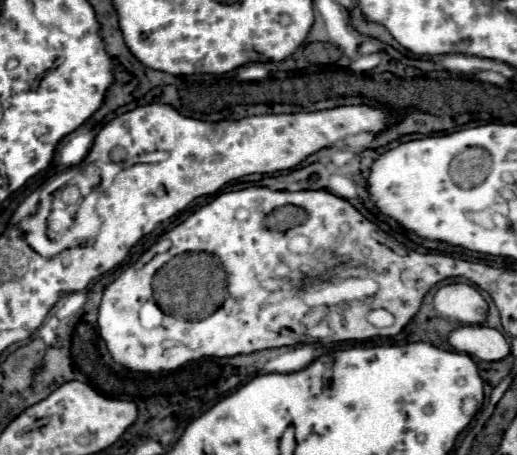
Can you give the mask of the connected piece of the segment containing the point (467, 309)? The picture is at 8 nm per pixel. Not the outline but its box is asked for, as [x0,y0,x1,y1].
[434,284,486,324]

